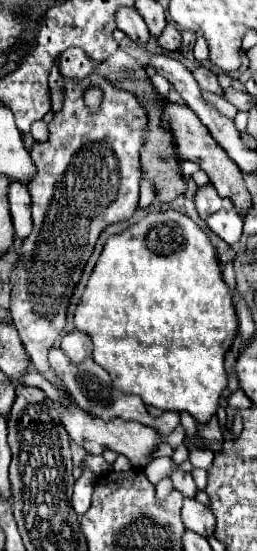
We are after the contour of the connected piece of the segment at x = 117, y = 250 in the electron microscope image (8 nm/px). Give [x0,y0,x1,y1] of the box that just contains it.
[73,210,237,422]

